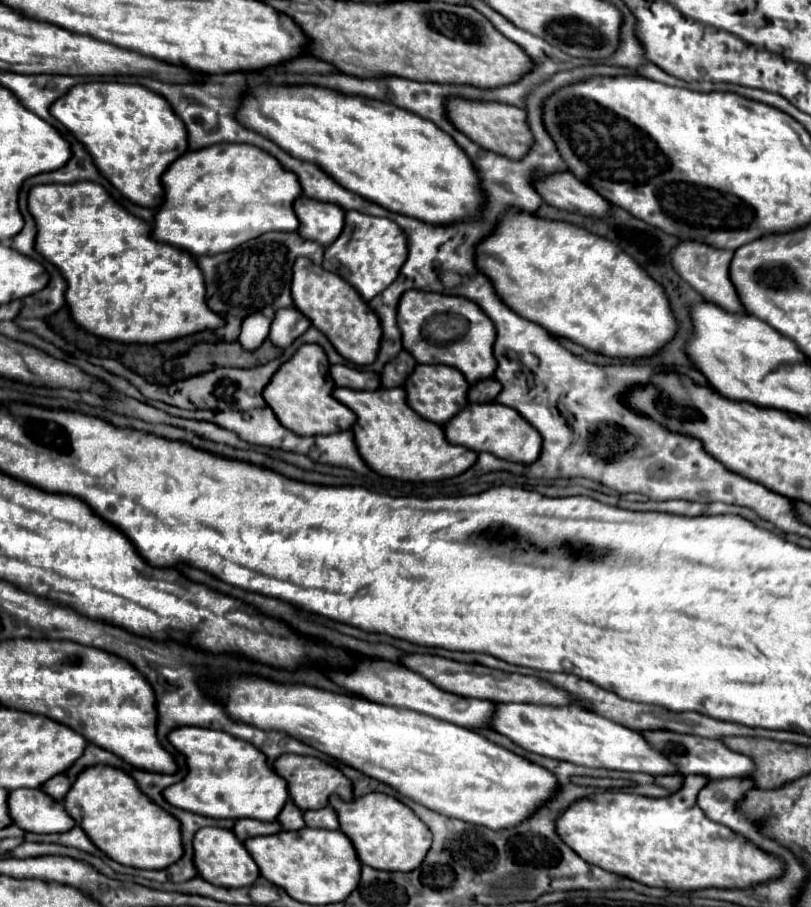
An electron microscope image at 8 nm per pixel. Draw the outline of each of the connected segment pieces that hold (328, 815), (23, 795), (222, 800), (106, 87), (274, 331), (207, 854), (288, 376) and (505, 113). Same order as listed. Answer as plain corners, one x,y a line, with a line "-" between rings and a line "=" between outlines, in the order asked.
323,807
317,811
305,811
303,815
307,827
319,827
319,829
339,829
337,815
331,807
=
15,789
9,793
9,815
13,825
31,833
63,833
75,825
61,803
41,789
=
177,727
169,733
169,741
187,759
187,775
179,783
163,791
165,801
171,803
173,807
179,807
203,817
215,817
215,819
247,817
247,819
259,819
259,821
273,821
283,809
283,805
287,803
289,799
287,783
279,779
279,775
271,769
267,759
263,759
263,753
259,753
259,749
255,749
251,743
239,741
223,731
201,729
201,727
=
79,83
51,105
51,115
85,145
101,175
129,201
153,209
163,203
161,175
187,151
187,131
161,95
143,85
=
287,307
287,309
279,309
279,313
275,313
275,319
271,323
271,333
269,339
273,341
273,345
285,349
291,345
293,339
297,339
301,333
305,333
309,329
309,319
303,317
295,307
=
203,827
193,837
193,865
205,881
217,887
247,887
253,885
259,877
259,867
253,857
247,853
243,843
229,831
219,827
=
305,343
275,371
275,377
271,377
269,385
263,389
263,399
273,409
279,423
293,433
337,433
339,429
351,429
355,423
355,413
331,397
333,387
335,383
329,375
329,361
325,351
319,345
=
447,97
445,115
455,125
455,129
461,131
465,137
469,137
473,143
477,143
483,149
501,153
505,157
519,159
527,153
531,145
531,133
525,123
525,111
519,107
497,103
497,101
473,101
465,97

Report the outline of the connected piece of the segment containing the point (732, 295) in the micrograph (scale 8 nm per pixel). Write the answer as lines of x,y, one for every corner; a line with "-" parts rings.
679,241
671,253
671,265
675,269
675,273
687,281
695,291
699,291
703,297
707,297
707,301
719,301
719,305
723,305
723,309
739,309
743,311
735,287
729,281
729,261
733,257
733,251
729,249
717,249
711,247
707,243
699,243
699,241

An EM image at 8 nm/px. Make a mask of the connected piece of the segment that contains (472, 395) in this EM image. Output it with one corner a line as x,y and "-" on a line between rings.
491,377
483,379
483,381
477,381
469,387
467,391
467,397
469,397
469,403
489,403
493,401
493,397
497,397
501,391
501,383

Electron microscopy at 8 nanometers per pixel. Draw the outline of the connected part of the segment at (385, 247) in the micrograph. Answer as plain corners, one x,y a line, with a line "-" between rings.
347,211
345,227
337,241
333,241
325,249
321,267
325,271
343,277
365,301
371,301
375,295
379,295
397,279
405,259
407,259
407,237
391,219
373,217
359,211

